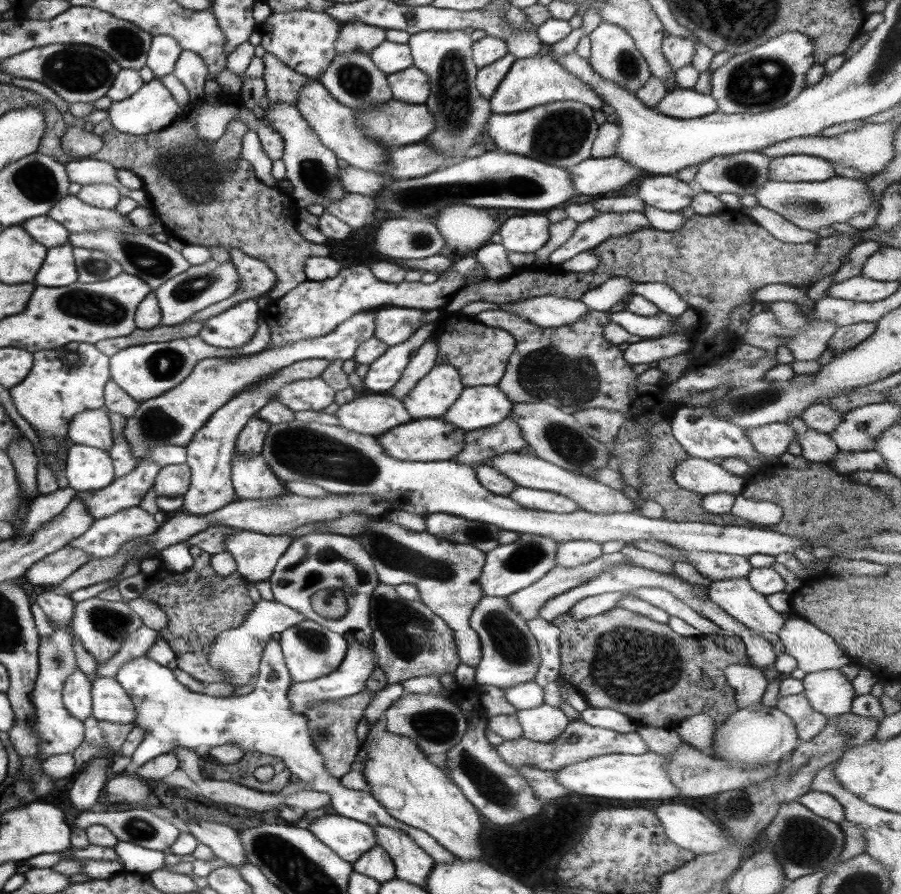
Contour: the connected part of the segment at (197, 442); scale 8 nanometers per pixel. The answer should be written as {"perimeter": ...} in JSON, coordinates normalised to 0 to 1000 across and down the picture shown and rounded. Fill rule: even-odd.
{"perimeter":[[[340,402],[326,405],[326,407],[310,414],[304,422],[291,426],[286,433],[265,438],[246,456],[242,456],[236,465],[229,470],[229,474],[220,481],[219,485],[213,488],[213,492],[206,499],[208,516],[205,518],[212,526],[212,541],[209,549],[203,554],[204,567],[200,572],[215,575],[215,577],[224,577],[224,575],[240,573],[240,570],[262,560],[263,557],[256,537],[256,517],[260,512],[264,485],[269,483],[271,475],[304,443],[304,438],[309,434],[313,434],[322,427],[329,427],[329,425],[355,424],[356,418],[365,407],[366,404],[360,402]]]}

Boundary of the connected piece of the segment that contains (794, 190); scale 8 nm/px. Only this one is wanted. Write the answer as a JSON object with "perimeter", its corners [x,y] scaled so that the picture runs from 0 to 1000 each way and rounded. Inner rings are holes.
{"perimeter":[[[926,197],[915,204],[863,204],[852,201],[839,216],[842,230],[851,233],[879,248],[889,257],[905,260],[928,249],[941,249],[943,244],[962,236],[969,216],[961,202],[954,199]]]}

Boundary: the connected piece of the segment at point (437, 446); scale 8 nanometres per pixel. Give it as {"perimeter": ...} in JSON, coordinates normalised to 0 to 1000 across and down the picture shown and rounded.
{"perimeter":[[[489,466],[458,469],[453,474],[438,477],[418,488],[418,492],[431,510],[448,516],[502,516],[517,498],[516,482],[504,474],[497,474]]]}

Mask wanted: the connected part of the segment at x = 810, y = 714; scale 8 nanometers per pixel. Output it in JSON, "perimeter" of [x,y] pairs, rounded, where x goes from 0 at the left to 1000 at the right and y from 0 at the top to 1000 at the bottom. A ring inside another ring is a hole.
{"perimeter":[[[891,775],[865,781],[860,792],[879,803],[887,828],[897,830],[917,813],[918,803],[899,790]]]}

